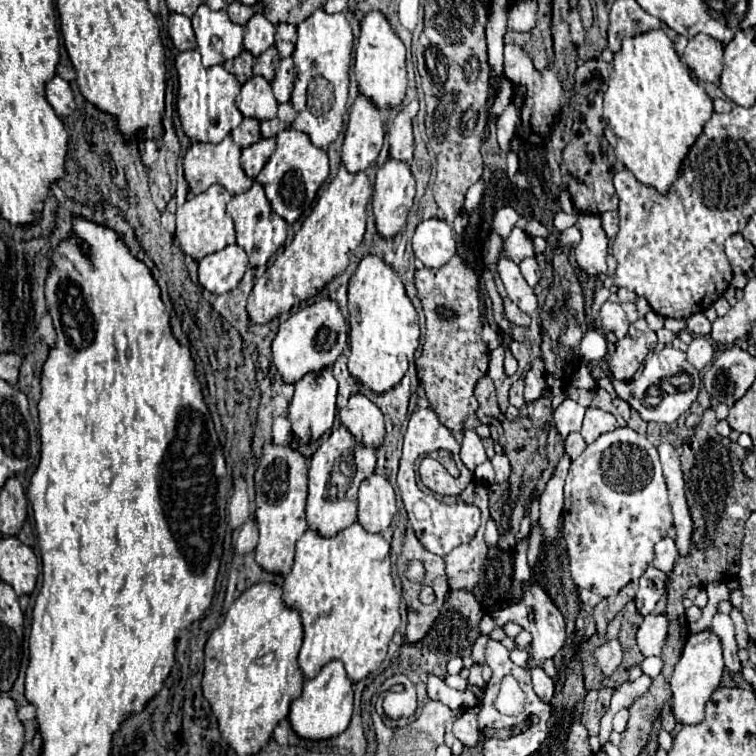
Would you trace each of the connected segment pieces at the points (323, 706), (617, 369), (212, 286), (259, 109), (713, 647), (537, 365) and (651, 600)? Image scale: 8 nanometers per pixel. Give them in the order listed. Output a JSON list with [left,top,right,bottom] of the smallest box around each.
[[289,659,353,739],[605,319,657,381],[199,245,247,293],[237,77,277,121],[669,629,725,723],[525,359,545,401],[635,565,669,617]]

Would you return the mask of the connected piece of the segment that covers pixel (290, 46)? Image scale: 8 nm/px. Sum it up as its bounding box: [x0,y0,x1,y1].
[275,23,297,57]

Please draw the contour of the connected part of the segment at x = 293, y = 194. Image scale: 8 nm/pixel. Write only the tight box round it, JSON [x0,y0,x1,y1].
[255,127,329,223]

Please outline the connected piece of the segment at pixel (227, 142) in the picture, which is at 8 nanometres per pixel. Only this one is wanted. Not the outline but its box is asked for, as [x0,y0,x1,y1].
[183,137,253,195]

